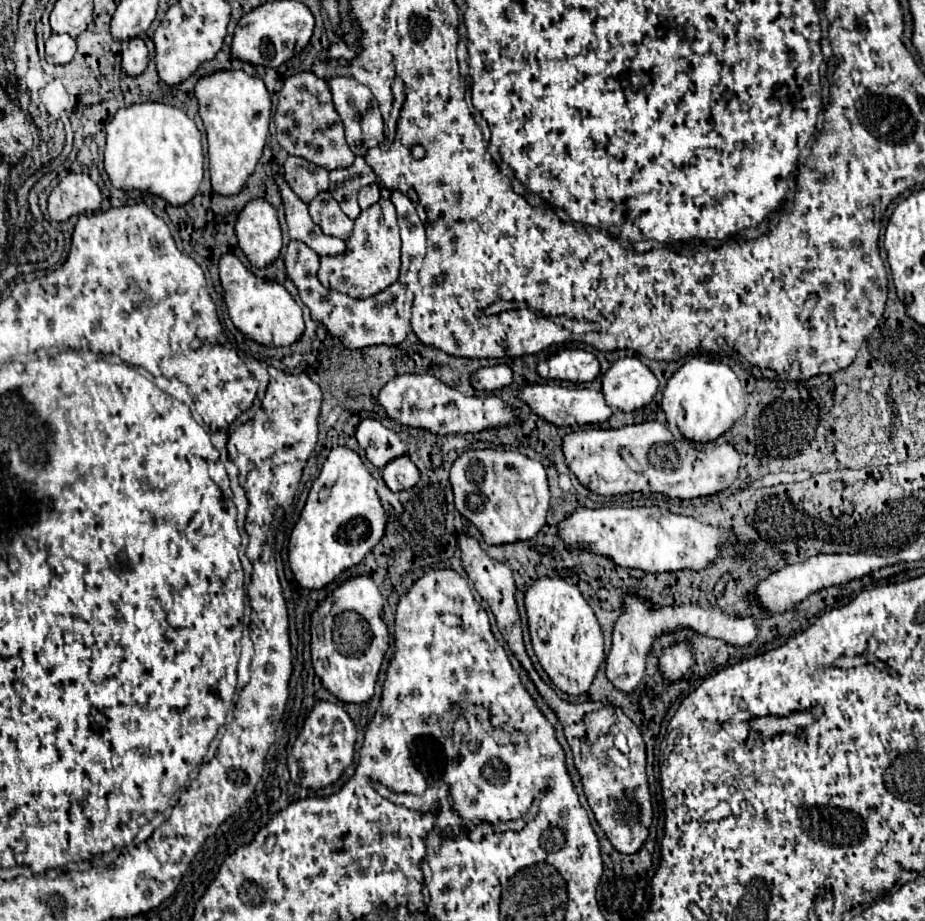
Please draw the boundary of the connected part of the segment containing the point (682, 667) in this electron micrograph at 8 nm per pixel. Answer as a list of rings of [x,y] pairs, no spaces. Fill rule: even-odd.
[[[686,644],[666,648],[660,656],[660,670],[668,682],[682,678],[694,664],[694,650]]]

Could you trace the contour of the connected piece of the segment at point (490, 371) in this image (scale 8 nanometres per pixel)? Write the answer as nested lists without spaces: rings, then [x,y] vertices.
[[[506,364],[480,368],[472,374],[470,382],[476,390],[500,390],[512,382],[512,370]]]

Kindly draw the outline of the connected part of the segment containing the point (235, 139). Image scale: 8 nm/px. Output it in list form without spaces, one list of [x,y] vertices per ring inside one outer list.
[[[230,70],[200,78],[196,84],[196,98],[200,118],[208,134],[212,188],[222,196],[238,194],[246,180],[252,176],[266,144],[270,122],[270,94],[260,78],[248,76],[242,70]]]

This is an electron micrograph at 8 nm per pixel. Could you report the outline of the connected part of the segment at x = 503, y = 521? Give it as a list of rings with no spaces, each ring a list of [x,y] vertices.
[[[470,450],[454,460],[450,484],[454,490],[456,510],[482,532],[486,544],[512,544],[530,540],[544,526],[550,492],[546,470],[538,460],[512,450]]]

